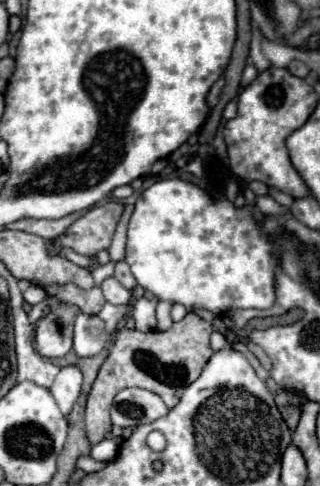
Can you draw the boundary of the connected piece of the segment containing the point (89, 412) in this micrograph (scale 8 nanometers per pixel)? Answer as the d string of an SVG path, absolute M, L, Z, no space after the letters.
M188 312L184 320L174 322L174 326L168 332L138 332L138 330L128 330L122 328L116 334L116 342L112 350L108 352L108 358L104 360L98 378L94 380L92 392L86 402L86 436L92 444L98 444L104 440L106 432L112 428L110 422L110 406L112 398L128 386L138 386L146 388L154 394L158 394L168 408L176 406L178 396L182 388L190 382L194 382L206 362L212 356L210 350L210 334L212 334L212 324L196 316L194 312Z

